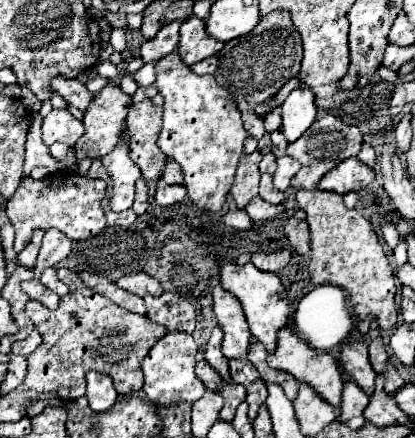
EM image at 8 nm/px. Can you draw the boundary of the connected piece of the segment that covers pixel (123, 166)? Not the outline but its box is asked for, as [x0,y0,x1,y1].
[100,135,142,211]

